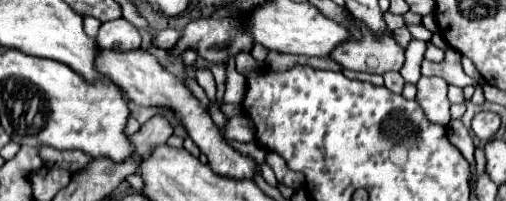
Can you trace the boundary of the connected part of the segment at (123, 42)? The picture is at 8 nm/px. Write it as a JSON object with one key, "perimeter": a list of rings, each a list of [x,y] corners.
{"perimeter":[[[120,17],[120,19],[100,25],[100,31],[96,35],[96,43],[102,49],[120,49],[120,51],[138,49],[140,47],[140,33],[132,23],[128,23],[124,17]]]}

